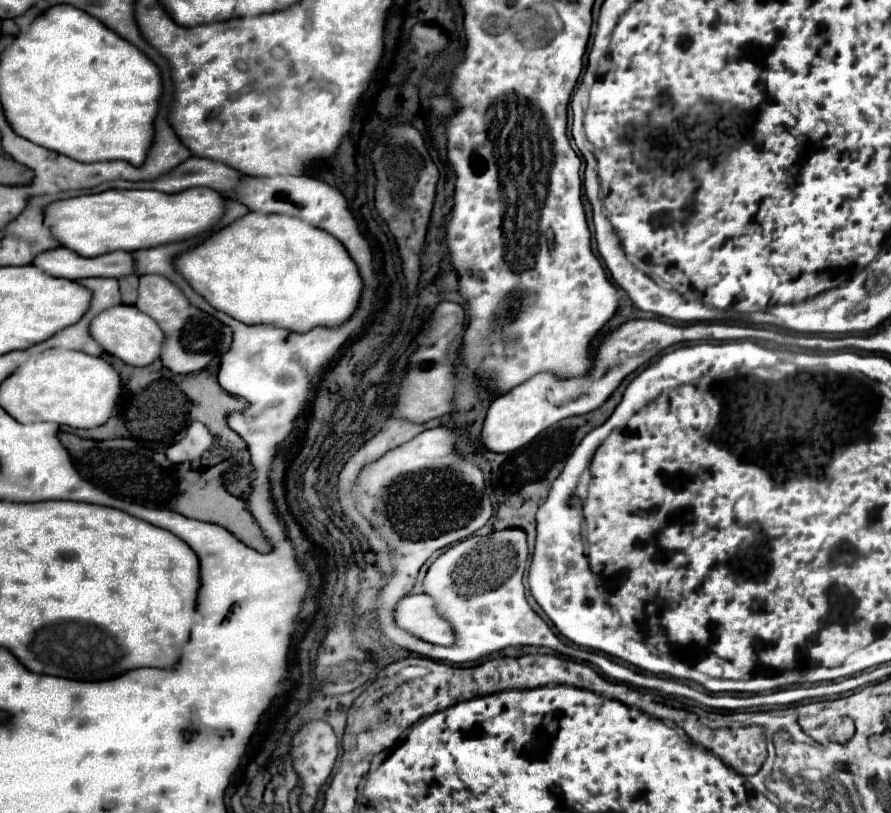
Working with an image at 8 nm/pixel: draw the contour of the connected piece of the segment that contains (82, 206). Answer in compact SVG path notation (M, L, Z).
M209 187L185 189L183 193L173 193L173 195L161 191L109 189L95 195L81 195L49 203L49 211L45 211L45 223L49 223L49 231L53 231L53 237L69 251L81 257L99 257L111 251L135 251L191 239L207 231L221 215L223 215L223 199L217 191Z

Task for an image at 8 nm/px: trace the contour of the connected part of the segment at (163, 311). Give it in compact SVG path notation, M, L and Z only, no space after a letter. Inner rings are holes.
M145 275L139 279L139 295L135 303L143 313L153 317L163 329L165 343L161 349L161 363L173 373L201 371L213 357L223 355L231 345L231 329L215 317L193 307L185 295L161 275Z

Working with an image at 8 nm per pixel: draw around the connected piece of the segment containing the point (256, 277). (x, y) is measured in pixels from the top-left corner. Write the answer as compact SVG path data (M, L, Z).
M249 211L201 245L177 255L173 263L177 263L177 271L181 271L193 291L217 311L223 311L241 323L281 323L291 331L309 331L317 325L341 325L357 309L363 289L357 265L333 235L311 223L303 223L301 219L261 211Z

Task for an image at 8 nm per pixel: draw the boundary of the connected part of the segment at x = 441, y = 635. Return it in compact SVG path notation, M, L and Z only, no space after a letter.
M407 595L399 599L395 607L395 623L403 631L427 643L451 645L455 635L451 625L437 613L431 597L427 595Z

